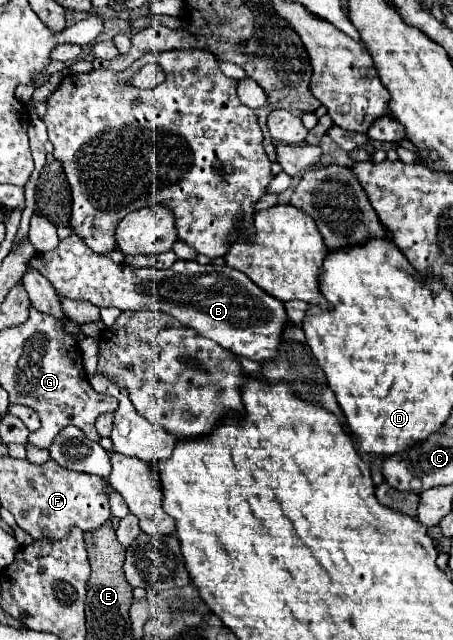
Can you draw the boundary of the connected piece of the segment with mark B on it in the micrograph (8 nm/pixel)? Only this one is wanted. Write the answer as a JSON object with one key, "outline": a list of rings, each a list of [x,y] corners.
{"outline":[[[74,232],[66,240],[60,240],[54,250],[32,256],[28,266],[40,270],[40,274],[44,274],[54,286],[56,294],[64,298],[86,300],[98,308],[160,310],[228,348],[236,356],[256,362],[276,358],[276,346],[280,346],[284,322],[290,322],[280,300],[268,296],[268,292],[234,268],[212,264],[202,266],[196,260],[176,260],[168,270],[114,264],[108,256],[92,252]]]}

